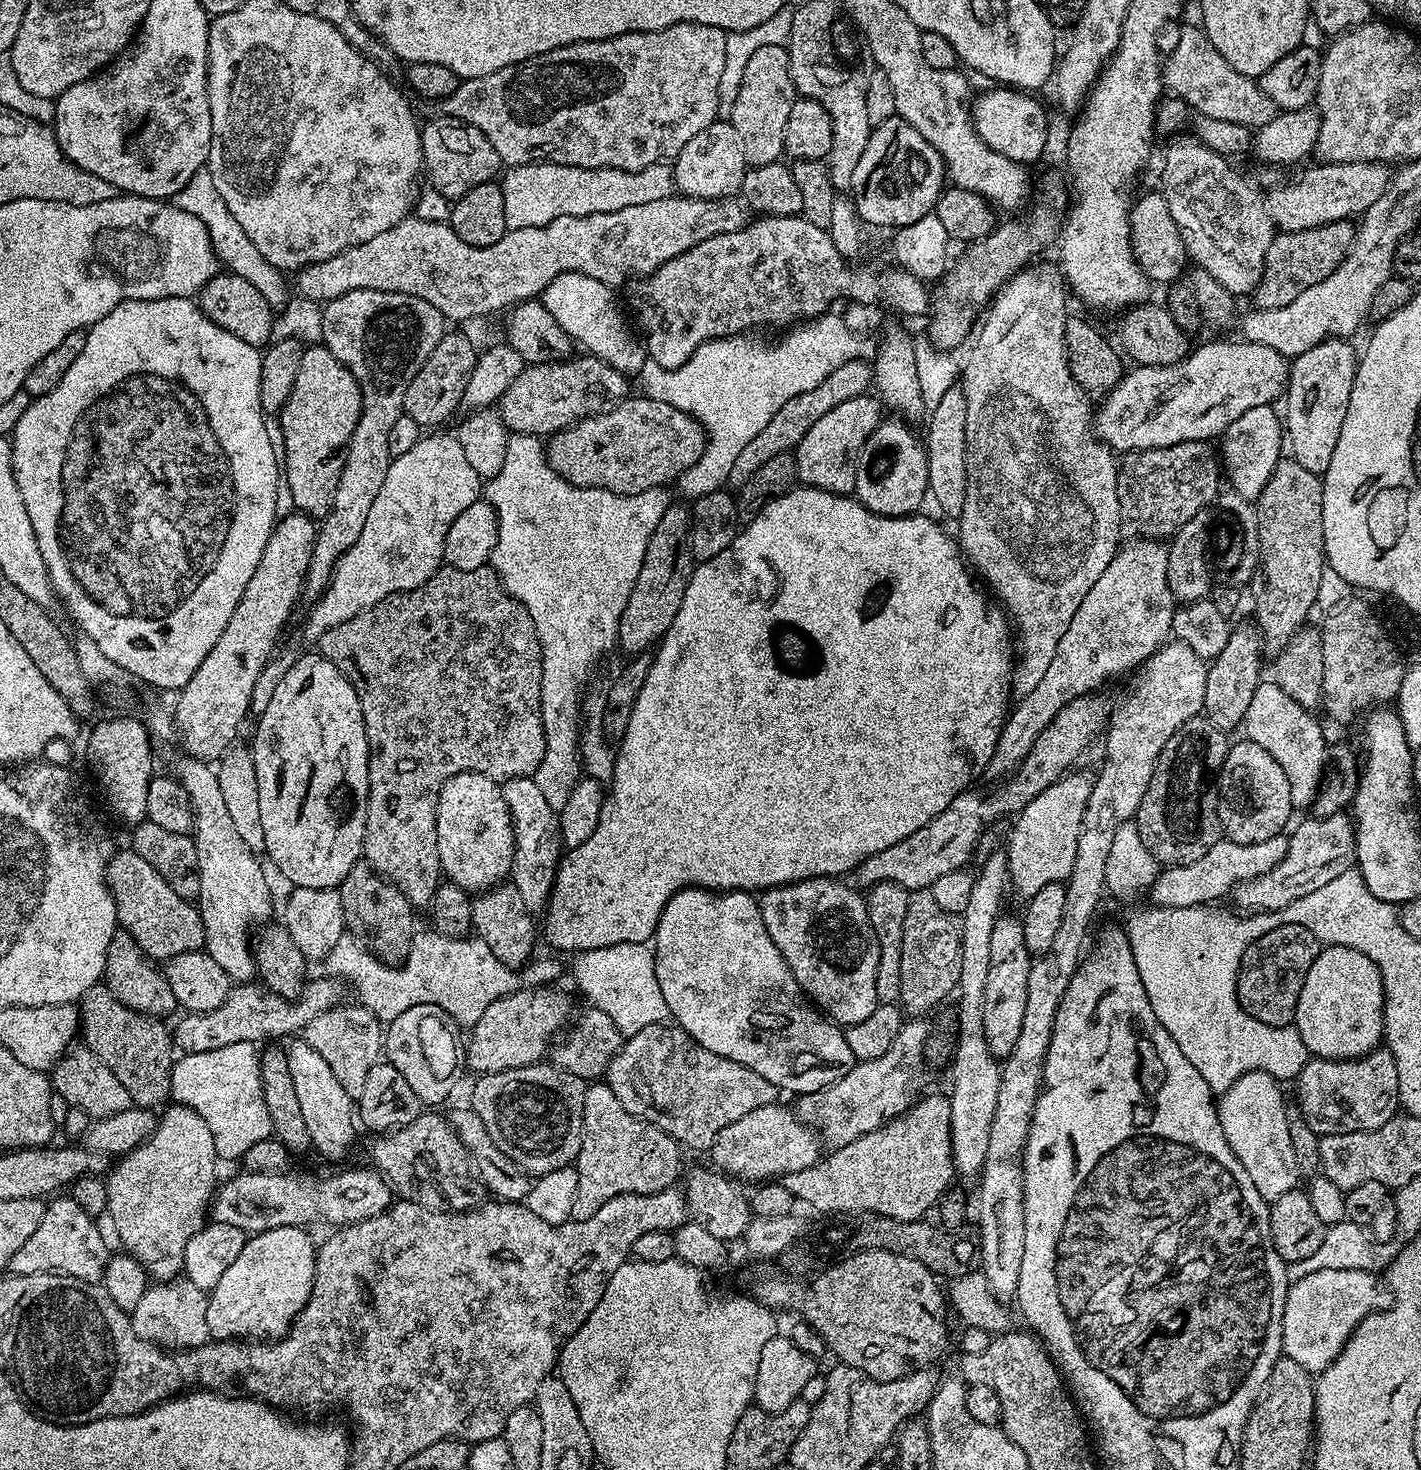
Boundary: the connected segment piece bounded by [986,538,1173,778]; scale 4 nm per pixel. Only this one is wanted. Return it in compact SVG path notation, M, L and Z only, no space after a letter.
M1132 538L1129 539L1129 544L1125 543L1123 547L1116 553L1116 557L1110 562L1110 566L1106 566L1106 570L1102 570L1102 578L1098 578L1098 582L1094 582L1094 587L1090 590L1090 594L1086 594L1086 598L1082 598L1082 606L1078 606L1078 610L1074 613L1073 620L1070 621L1070 626L1066 626L1066 634L1062 634L1062 642L1058 642L1058 651L1054 654L1054 658L1050 661L1050 666L1046 670L1046 674L1042 674L1042 678L1038 682L1038 686L1034 686L1034 690L1030 690L1030 694L1019 697L1015 701L1014 707L1009 711L1005 722L1004 729L1000 732L1000 737L996 743L994 754L990 758L986 769L987 775L1000 776L996 778L1004 778L1009 775L1023 760L1030 750L1030 746L1034 746L1034 742L1038 738L1038 734L1042 730L1046 730L1046 726L1050 726L1050 722L1054 722L1054 718L1058 714L1058 710L1062 710L1070 702L1074 702L1074 698L1079 696L1087 696L1095 693L1103 686L1107 680L1112 680L1119 674L1123 668L1135 669L1137 666L1143 665L1144 661L1156 651L1157 647L1165 643L1166 637L1169 635L1172 626L1171 607L1167 608L1164 605L1164 600L1169 599L1168 583L1166 582L1166 562L1168 561L1168 549L1159 539L1156 538Z

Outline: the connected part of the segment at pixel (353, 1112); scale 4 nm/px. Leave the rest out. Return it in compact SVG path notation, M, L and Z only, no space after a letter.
M296 1038L291 1041L292 1045L287 1045L289 1058L289 1068L291 1080L294 1081L295 1096L298 1097L299 1107L302 1109L303 1120L309 1131L311 1147L320 1151L328 1160L340 1160L352 1148L352 1143L356 1140L356 1128L358 1129L358 1104L346 1090L342 1090L342 1082L334 1078L334 1070L326 1063L326 1058L314 1050L314 1046L307 1044L303 1038Z

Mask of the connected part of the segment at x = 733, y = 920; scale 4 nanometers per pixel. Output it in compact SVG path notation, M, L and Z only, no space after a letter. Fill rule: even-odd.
M681 888L662 910L654 937L654 955L668 1016L706 1050L714 1050L714 1054L762 1074L778 1090L785 1088L791 1094L822 1090L850 1074L857 1064L856 1055L846 1046L845 1029L817 1011L798 986L790 966L774 946L766 922L762 922L753 893Z

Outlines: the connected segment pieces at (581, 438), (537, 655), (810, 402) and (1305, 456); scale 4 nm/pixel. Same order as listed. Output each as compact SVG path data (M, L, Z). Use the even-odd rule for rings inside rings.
M637 396L637 400L625 398L597 415L552 433L546 451L553 470L579 488L605 488L623 496L679 481L682 473L702 458L704 427L666 402Z
M444 566L426 582L422 582L422 586L382 598L382 602L362 610L362 614L354 614L350 622L342 622L326 630L326 634L318 637L318 644L319 655L329 660L348 679L354 694L358 694L358 706L362 706L362 718L368 739L368 801L363 859L379 876L391 880L396 889L411 902L413 909L427 909L431 905L432 895L442 882L442 869L438 858L436 807L445 782L454 778L454 774L463 772L477 772L500 782L513 780L519 776L532 776L542 762L542 754L546 750L544 723L540 717L542 654L534 622L524 607L504 589L503 582L491 566L476 570L458 570Z
M847 360L813 390L806 390L805 393L790 398L778 410L778 413L770 418L766 430L762 430L762 434L758 434L758 438L754 438L754 442L749 442L742 450L742 454L738 454L738 458L734 458L734 466L730 466L728 484L738 490L751 478L754 470L758 470L758 466L762 466L762 462L770 462L770 458L774 458L774 454L795 450L802 442L802 438L806 438L806 430L810 430L810 426L814 426L814 422L818 422L819 418L822 418L827 411L834 409L839 403L846 402L846 399L865 395L871 389L873 380L874 372L867 361Z
M1333 338L1310 346L1290 364L1286 389L1288 420L1286 416L1286 440L1292 443L1291 459L1306 470L1323 474L1334 458L1334 446L1338 446L1338 434L1342 434L1342 422L1346 418L1346 406L1350 406L1350 390L1354 386L1357 349L1352 349L1347 339Z

